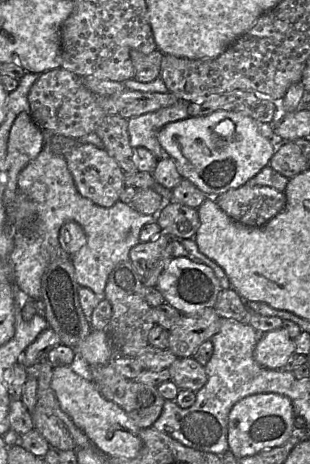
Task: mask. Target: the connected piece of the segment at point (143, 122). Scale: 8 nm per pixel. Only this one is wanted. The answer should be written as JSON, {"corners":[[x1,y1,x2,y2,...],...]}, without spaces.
{"corners":[[179,100,169,107,128,119,131,147,148,149,158,160,170,158,158,141,158,133,166,124,188,118,189,103]]}

